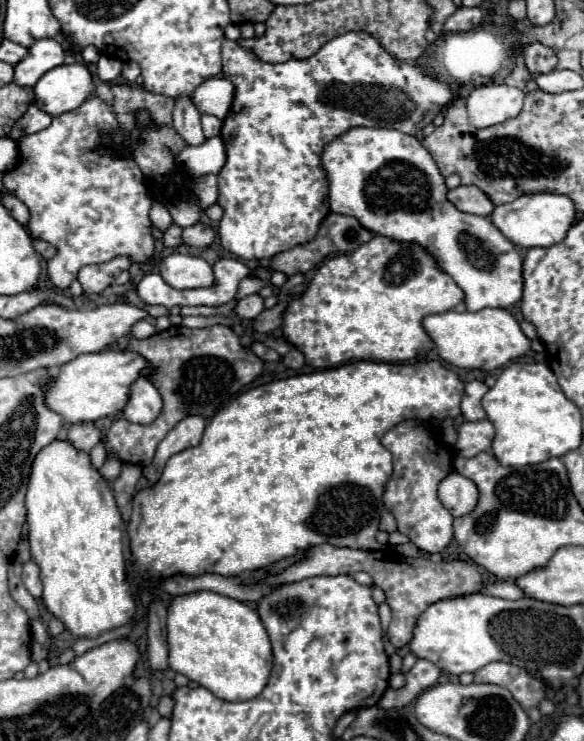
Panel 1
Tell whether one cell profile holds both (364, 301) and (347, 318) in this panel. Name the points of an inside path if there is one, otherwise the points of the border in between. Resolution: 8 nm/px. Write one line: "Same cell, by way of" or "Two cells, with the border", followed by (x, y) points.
Same cell, by way of (352, 318)

